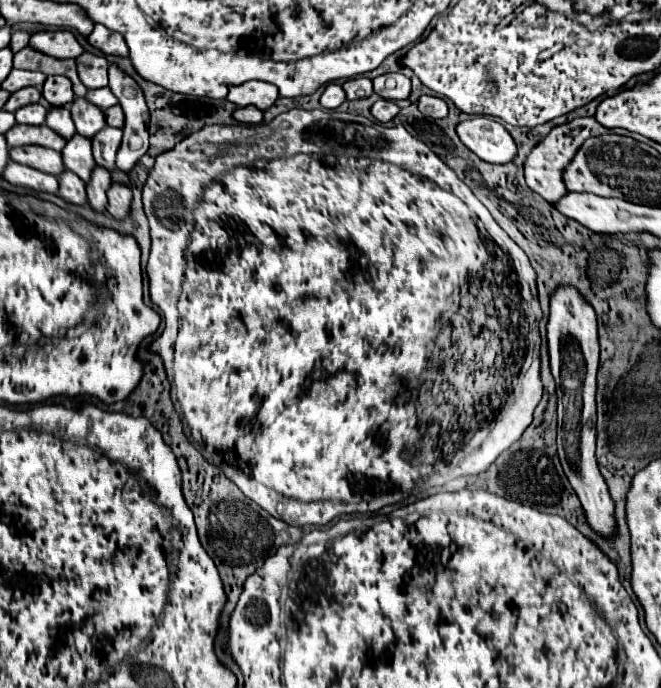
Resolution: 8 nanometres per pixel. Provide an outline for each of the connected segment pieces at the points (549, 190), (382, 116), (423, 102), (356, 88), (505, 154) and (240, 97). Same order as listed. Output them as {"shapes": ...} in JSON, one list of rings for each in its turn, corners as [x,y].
{"shapes":[[[[575,118],[571,122],[565,122],[565,124],[559,124],[555,126],[549,136],[545,136],[541,140],[541,144],[535,144],[535,148],[529,152],[529,156],[525,158],[525,166],[523,166],[523,172],[525,172],[525,182],[527,186],[537,192],[539,196],[543,196],[547,202],[557,202],[565,192],[565,184],[561,182],[561,172],[563,168],[569,164],[569,160],[573,158],[573,154],[577,152],[577,148],[589,138],[589,136],[597,136],[603,132],[603,126],[597,124],[595,118]]],[[[379,100],[373,104],[371,114],[379,120],[379,122],[389,122],[391,118],[395,118],[399,114],[399,106],[395,102],[389,100]]],[[[423,94],[423,96],[419,98],[419,110],[421,110],[425,116],[429,116],[429,118],[445,118],[449,106],[447,106],[447,102],[445,102],[443,98],[439,98],[439,96],[425,96],[425,94]]],[[[353,78],[343,84],[343,90],[347,92],[347,100],[357,100],[357,98],[367,98],[373,94],[373,84],[369,78]]],[[[471,118],[457,124],[461,142],[475,152],[481,160],[493,164],[511,162],[517,154],[517,146],[511,134],[493,118]]],[[[251,80],[249,84],[239,84],[237,88],[231,88],[227,100],[233,102],[235,106],[253,104],[261,110],[267,110],[269,106],[273,106],[277,96],[279,96],[279,92],[277,92],[277,88],[273,88],[273,84],[261,84],[257,80]]]]}

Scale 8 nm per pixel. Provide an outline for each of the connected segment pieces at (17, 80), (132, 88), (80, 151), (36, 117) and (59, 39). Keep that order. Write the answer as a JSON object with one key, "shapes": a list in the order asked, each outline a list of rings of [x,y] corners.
{"shapes":[[[[13,68],[11,74],[1,82],[1,88],[7,92],[17,92],[17,88],[25,88],[25,86],[43,86],[45,82],[45,74],[43,72],[29,72],[29,70],[19,70]]],[[[117,64],[109,66],[109,88],[117,96],[125,112],[123,142],[117,150],[117,168],[129,172],[149,148],[149,110],[139,84],[129,74],[125,74]]],[[[73,136],[67,140],[65,148],[63,148],[63,162],[65,168],[75,172],[77,176],[81,176],[85,182],[91,176],[91,170],[95,166],[93,154],[91,154],[91,140],[85,140],[85,136]]],[[[27,104],[25,108],[19,108],[15,112],[15,118],[19,124],[43,124],[45,122],[47,108],[43,104]]],[[[39,30],[31,36],[29,44],[39,52],[57,58],[77,58],[83,54],[83,46],[71,30]]]]}

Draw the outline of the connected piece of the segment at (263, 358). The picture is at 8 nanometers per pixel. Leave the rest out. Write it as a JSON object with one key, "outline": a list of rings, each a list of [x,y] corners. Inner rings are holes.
{"outline":[[[299,108],[279,114],[271,124],[211,124],[189,134],[175,148],[171,148],[169,152],[161,152],[155,158],[155,166],[149,170],[147,182],[143,186],[143,206],[151,226],[151,254],[147,264],[149,292],[151,300],[161,308],[165,318],[165,330],[151,344],[151,350],[161,354],[169,378],[175,370],[177,400],[189,426],[193,446],[213,466],[221,468],[221,464],[229,464],[229,468],[237,468],[239,472],[231,472],[229,478],[247,498],[257,502],[269,514],[285,520],[287,524],[303,526],[329,524],[333,518],[347,514],[377,512],[387,504],[399,502],[405,494],[425,492],[427,488],[443,486],[454,478],[485,472],[495,462],[495,458],[513,442],[517,442],[523,430],[531,424],[533,410],[541,402],[543,394],[539,380],[541,308],[537,300],[535,272],[525,252],[499,228],[489,210],[477,200],[477,196],[465,186],[465,182],[461,182],[453,174],[453,170],[445,166],[445,162],[439,160],[439,156],[431,148],[427,148],[427,144],[413,138],[401,124],[385,128],[379,122],[349,112]],[[343,152],[365,152],[365,158],[341,156]],[[391,164],[399,168],[389,170]],[[179,296],[185,296],[185,316],[177,308]],[[229,318],[233,330],[227,330],[227,326],[223,330],[223,322],[227,324]],[[399,390],[403,390],[407,400],[413,402],[391,402],[395,400],[395,396],[399,396]],[[249,476],[261,484],[251,484]],[[301,500],[339,500],[345,504]]]}

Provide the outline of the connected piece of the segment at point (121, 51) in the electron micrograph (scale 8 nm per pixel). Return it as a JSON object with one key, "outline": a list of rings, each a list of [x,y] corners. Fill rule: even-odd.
{"outline":[[[95,24],[93,32],[89,34],[89,44],[99,48],[107,56],[127,56],[127,44],[119,32],[107,30],[101,24]]]}

